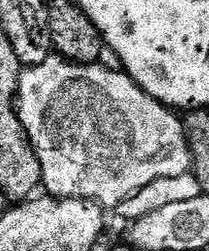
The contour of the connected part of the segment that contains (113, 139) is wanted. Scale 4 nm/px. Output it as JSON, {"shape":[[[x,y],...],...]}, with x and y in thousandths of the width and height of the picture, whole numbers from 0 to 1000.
{"shape":[[[254,223],[196,263],[139,263],[100,291],[96,347],[77,359],[77,454],[191,641],[206,753],[244,785],[392,789],[483,829],[574,829],[722,725],[847,709],[923,673],[866,458],[737,398],[589,275],[550,275],[512,279],[498,255],[383,263]]]}

